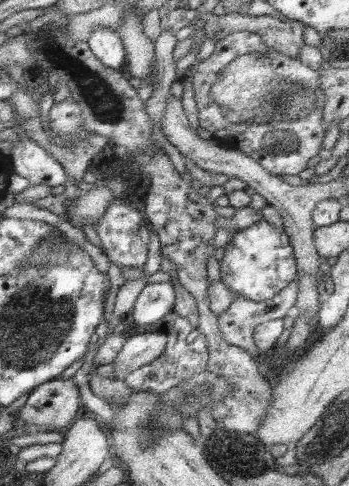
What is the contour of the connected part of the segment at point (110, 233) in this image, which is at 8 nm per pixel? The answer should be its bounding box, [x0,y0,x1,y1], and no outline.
[94,204,150,267]

